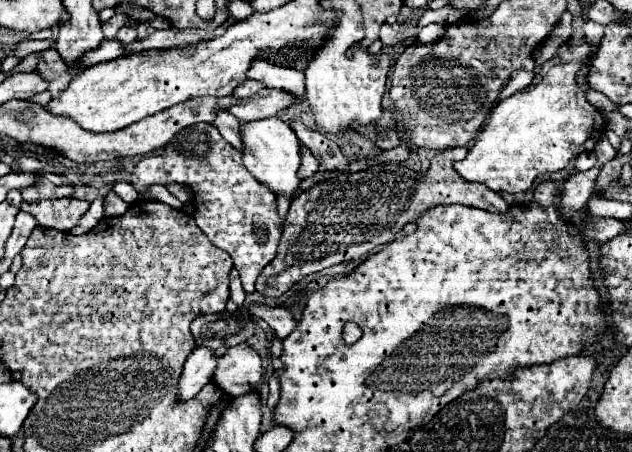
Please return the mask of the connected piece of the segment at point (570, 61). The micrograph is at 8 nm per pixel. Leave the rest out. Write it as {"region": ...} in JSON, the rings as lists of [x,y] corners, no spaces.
{"region":[[[582,30],[575,31],[556,57],[541,67],[541,70],[550,70],[544,77],[536,76],[528,87],[502,99],[490,111],[488,123],[478,131],[468,155],[454,163],[456,173],[464,181],[478,181],[494,191],[518,193],[530,189],[536,177],[560,171],[572,157],[594,149],[606,129],[606,121],[576,85],[576,73],[590,51],[584,37]]]}

